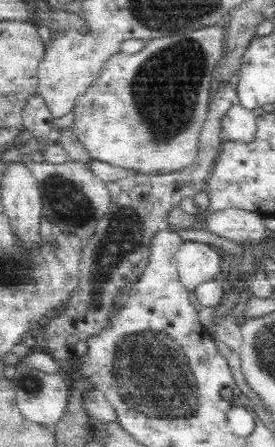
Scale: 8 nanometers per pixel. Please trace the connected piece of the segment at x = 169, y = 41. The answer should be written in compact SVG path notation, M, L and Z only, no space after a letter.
M213 22L183 34L154 38L134 54L120 50L110 56L99 76L73 100L71 106L73 122L70 128L79 137L88 158L133 170L137 175L173 173L189 168L195 162L200 133L208 118L207 82L211 82L211 72L224 54L226 32L226 23Z

